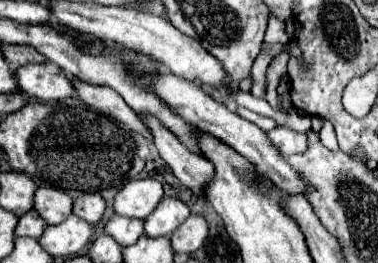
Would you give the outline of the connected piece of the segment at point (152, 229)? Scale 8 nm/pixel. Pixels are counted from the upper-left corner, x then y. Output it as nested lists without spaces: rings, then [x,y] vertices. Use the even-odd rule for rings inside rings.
[[[164,197],[156,209],[144,219],[144,233],[148,237],[170,235],[186,217],[190,209],[176,197]]]

